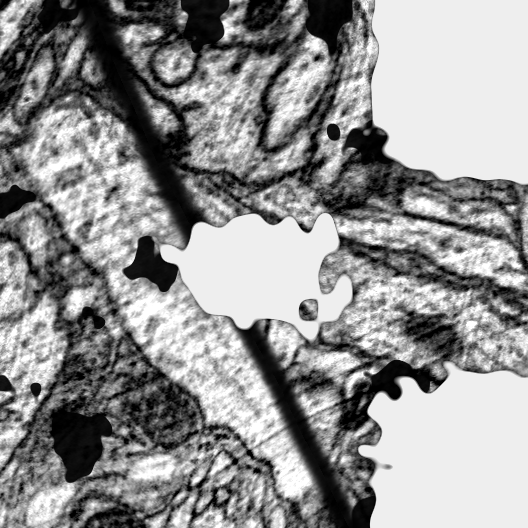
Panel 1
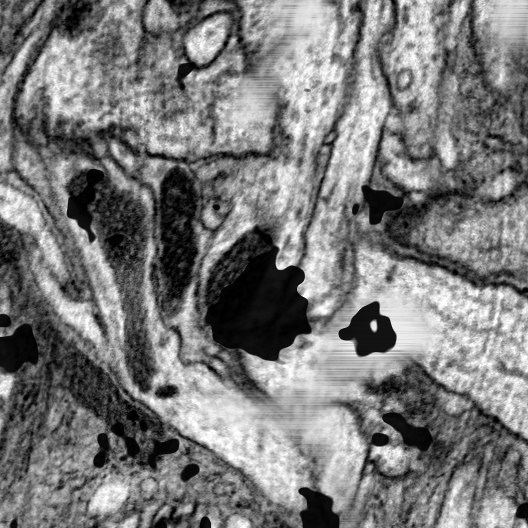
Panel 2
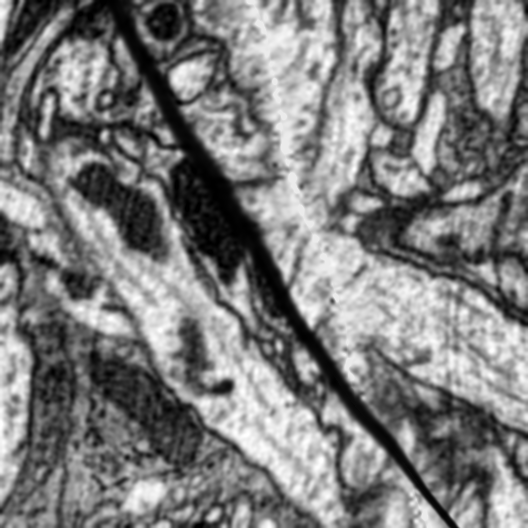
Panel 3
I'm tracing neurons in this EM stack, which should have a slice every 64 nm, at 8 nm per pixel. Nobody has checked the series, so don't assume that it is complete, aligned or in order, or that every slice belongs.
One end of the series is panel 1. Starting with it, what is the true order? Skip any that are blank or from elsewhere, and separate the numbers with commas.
1, 3, 2

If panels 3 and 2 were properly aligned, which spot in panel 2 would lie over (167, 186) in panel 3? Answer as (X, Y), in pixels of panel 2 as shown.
(156, 201)

